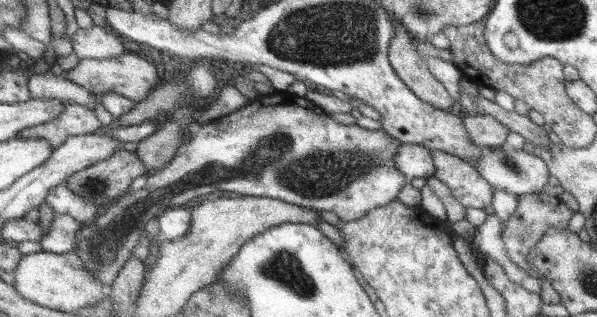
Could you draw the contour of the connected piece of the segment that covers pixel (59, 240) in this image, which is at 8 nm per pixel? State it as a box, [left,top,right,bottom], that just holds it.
[40,214,82,254]

